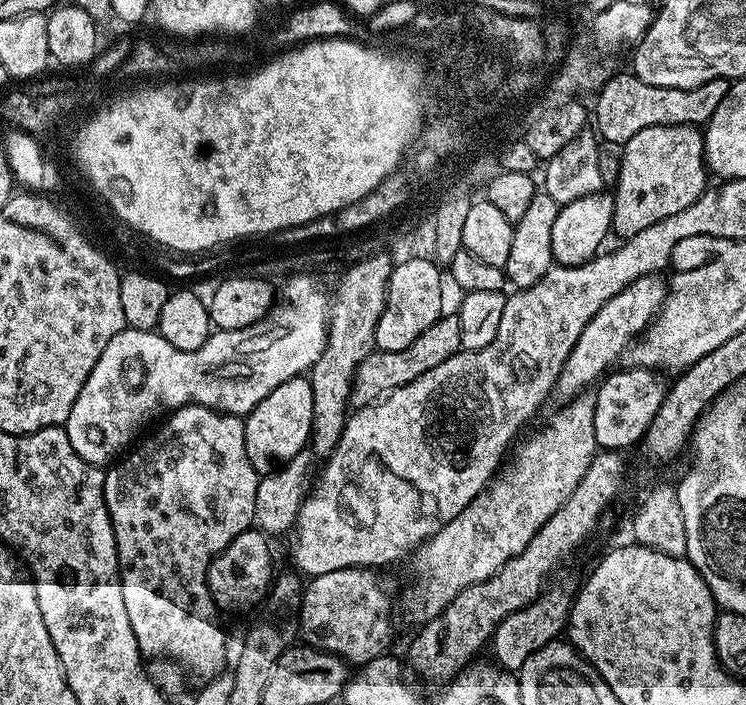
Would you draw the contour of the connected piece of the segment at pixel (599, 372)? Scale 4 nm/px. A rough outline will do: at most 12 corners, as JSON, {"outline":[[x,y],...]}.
{"outline":[[660,274],[614,294],[556,379],[567,402],[589,391],[648,329],[666,297]]}

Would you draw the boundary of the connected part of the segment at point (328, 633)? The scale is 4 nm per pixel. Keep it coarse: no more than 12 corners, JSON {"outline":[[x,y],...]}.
{"outline":[[371,568],[313,576],[309,645],[352,666],[392,644],[392,596]]}

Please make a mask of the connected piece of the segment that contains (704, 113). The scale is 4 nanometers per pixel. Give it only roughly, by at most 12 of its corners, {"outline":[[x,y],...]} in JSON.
{"outline":[[613,74],[595,97],[601,141],[650,126],[704,126],[729,81],[650,86]]}

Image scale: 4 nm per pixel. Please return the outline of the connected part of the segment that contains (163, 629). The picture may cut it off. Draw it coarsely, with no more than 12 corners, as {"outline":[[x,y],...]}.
{"outline":[[177,408],[104,472],[141,653],[225,671],[208,567],[253,527],[244,421]]}

